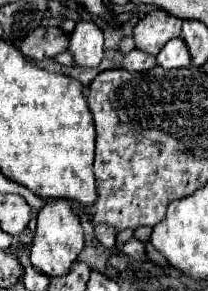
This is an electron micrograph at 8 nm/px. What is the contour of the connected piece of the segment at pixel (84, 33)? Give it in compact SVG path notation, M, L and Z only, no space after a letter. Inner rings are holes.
M79 21L69 39L73 65L97 67L103 59L103 31L91 21Z

